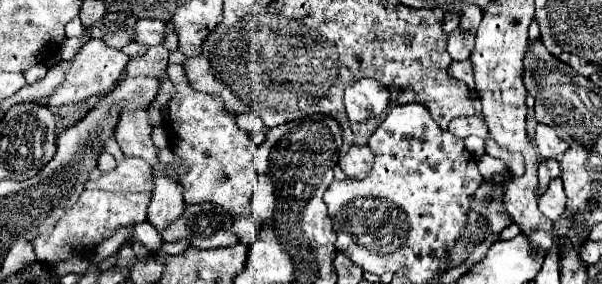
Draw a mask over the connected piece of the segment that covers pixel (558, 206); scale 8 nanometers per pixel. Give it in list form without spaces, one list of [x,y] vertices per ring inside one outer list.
[[[551,179],[547,191],[541,195],[539,199],[539,209],[551,219],[559,219],[559,215],[563,213],[563,207],[565,207],[565,193],[563,193],[563,185],[561,185],[561,179]]]

